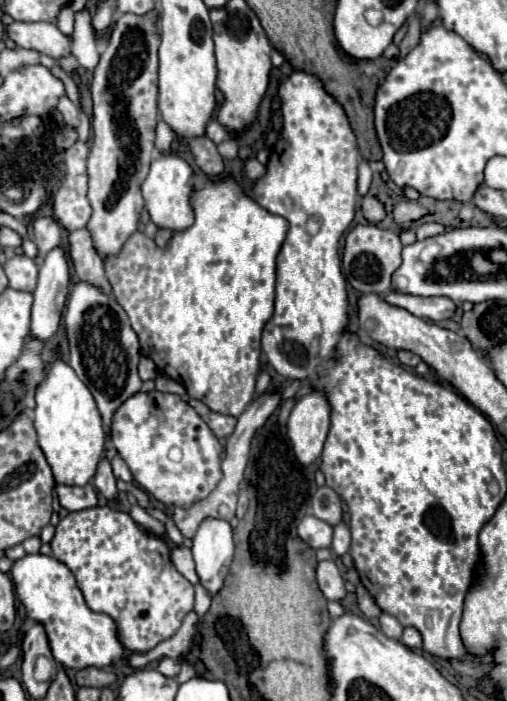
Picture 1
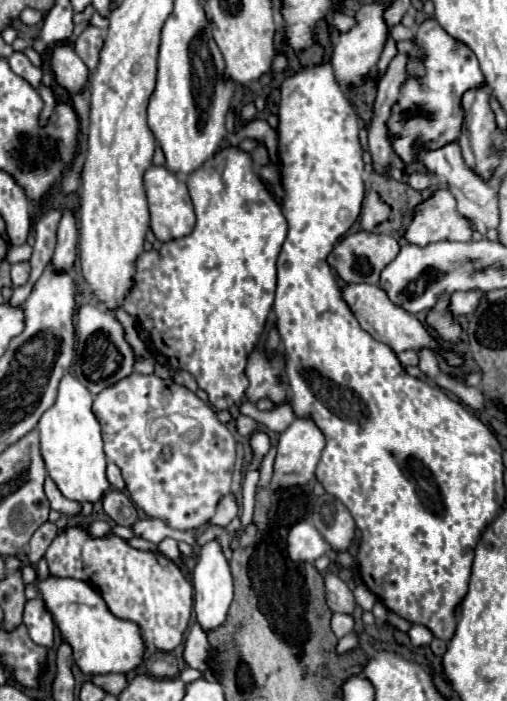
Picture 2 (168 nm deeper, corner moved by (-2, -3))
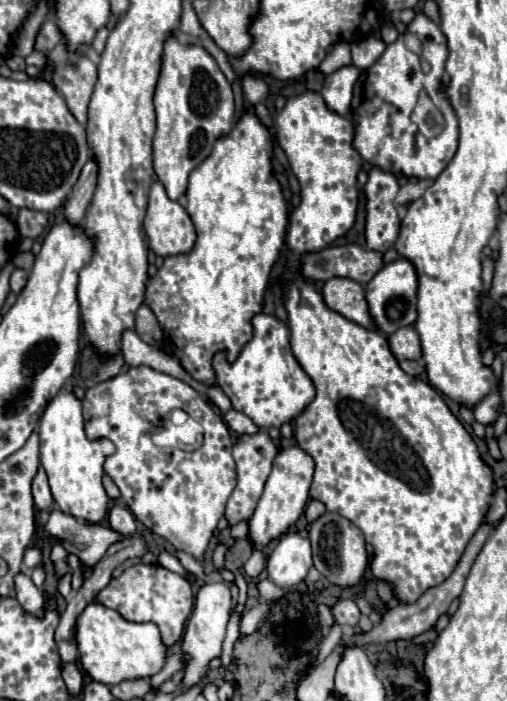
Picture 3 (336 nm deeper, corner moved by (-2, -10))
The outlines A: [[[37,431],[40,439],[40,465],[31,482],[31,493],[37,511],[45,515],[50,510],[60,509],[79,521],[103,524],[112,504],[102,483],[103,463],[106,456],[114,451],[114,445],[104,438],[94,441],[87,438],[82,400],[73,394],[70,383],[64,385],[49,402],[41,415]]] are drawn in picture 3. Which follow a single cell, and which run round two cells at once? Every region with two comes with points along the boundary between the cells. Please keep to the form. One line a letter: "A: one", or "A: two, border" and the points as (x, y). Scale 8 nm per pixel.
A: two, border (39, 465), (46, 473), (52, 500), (58, 508)

